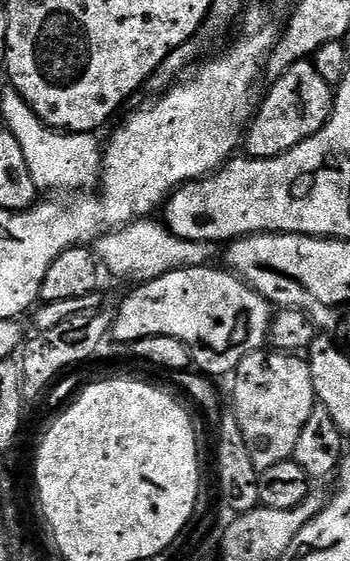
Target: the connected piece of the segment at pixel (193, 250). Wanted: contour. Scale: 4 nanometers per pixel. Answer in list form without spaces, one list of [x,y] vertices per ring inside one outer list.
[[[135,220],[121,230],[102,235],[96,243],[96,257],[110,274],[126,278],[129,274],[146,274],[147,279],[159,278],[170,270],[187,270],[197,266],[209,266],[220,254],[219,243],[184,240],[176,236],[158,220]]]

